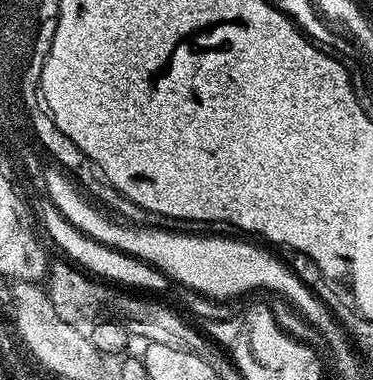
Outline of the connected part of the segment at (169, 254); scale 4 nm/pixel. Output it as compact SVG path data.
M49 174L50 194L54 194L54 202L66 210L66 218L78 222L90 234L98 234L98 240L125 254L134 254L143 262L160 268L160 272L174 274L174 278L182 278L182 282L190 282L190 286L198 286L198 290L210 290L210 299L233 300L237 294L246 294L249 290L272 290L275 295L282 295L298 310L300 316L312 324L319 332L325 348L332 350L336 344L334 339L342 334L341 325L336 321L334 313L296 277L293 269L286 266L278 258L273 258L266 250L258 246L249 246L246 242L237 242L234 238L197 238L194 234L169 234L166 230L138 230L137 225L118 230L118 226L110 226L110 222L98 218L58 174Z

